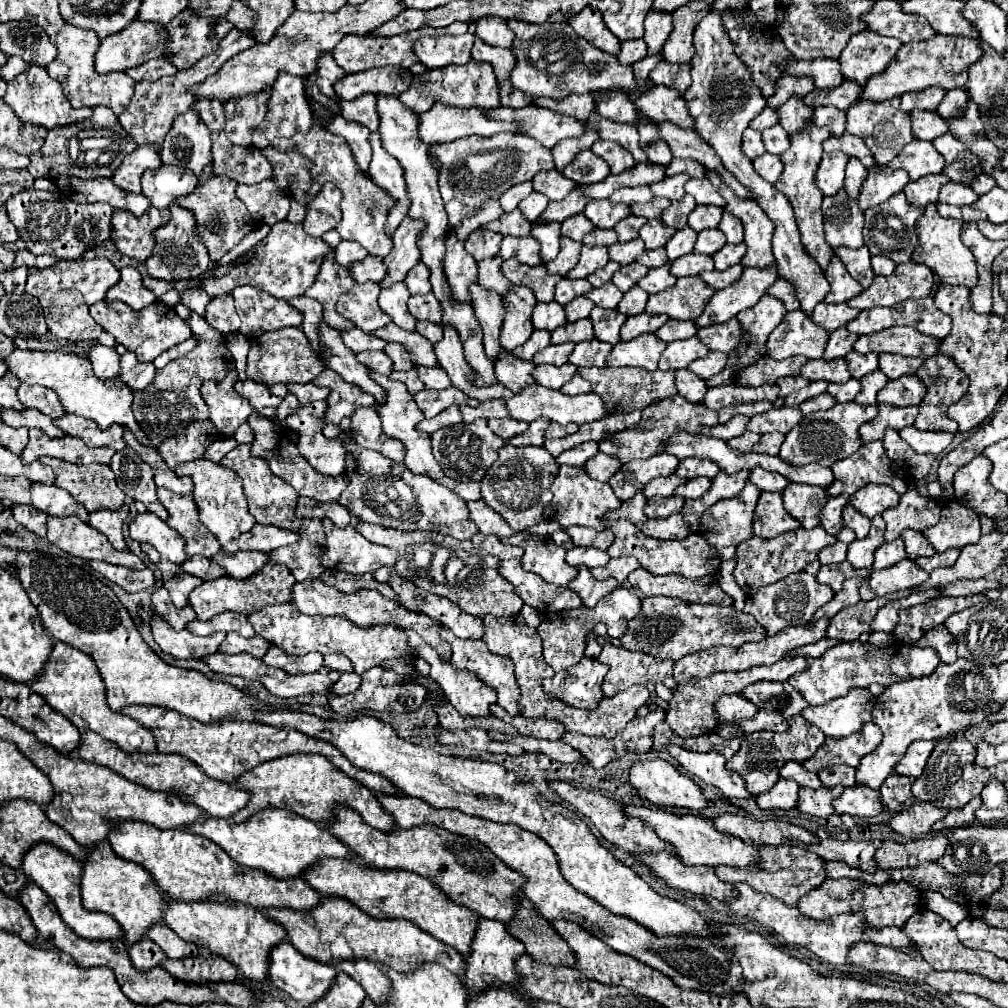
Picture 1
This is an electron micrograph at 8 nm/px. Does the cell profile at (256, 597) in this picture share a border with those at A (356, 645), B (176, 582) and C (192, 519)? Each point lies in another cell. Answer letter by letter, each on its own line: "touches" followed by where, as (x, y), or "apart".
A: touches (268, 607)
B: touches (192, 590)
C: apart

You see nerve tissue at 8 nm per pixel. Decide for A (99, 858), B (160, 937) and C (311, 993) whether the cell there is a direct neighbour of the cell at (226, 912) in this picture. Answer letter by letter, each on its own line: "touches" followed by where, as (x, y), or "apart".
A: touches (164, 909)
B: touches (178, 934)
C: touches (270, 959)

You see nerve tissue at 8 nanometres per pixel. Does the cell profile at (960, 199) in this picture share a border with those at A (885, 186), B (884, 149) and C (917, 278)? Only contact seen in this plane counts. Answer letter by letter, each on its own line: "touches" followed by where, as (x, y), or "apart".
A: apart
B: apart
C: apart

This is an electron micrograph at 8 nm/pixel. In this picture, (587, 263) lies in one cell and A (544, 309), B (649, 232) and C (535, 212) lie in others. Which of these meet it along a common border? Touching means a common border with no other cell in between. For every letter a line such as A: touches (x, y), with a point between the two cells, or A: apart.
A: apart
B: apart
C: apart

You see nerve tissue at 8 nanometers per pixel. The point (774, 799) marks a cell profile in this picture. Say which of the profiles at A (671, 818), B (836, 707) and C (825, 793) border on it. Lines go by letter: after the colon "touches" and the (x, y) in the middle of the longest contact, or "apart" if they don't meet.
A: apart
B: apart
C: touches (797, 797)

